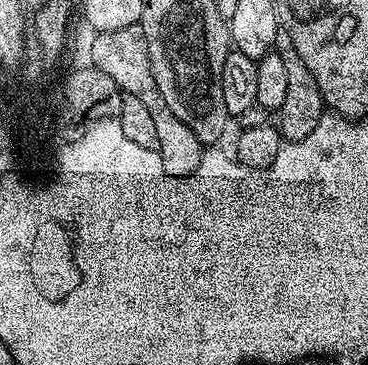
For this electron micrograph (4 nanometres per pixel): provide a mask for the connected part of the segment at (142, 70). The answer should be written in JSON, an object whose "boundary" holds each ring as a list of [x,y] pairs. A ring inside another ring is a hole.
{"boundary":[[[141,24],[120,27],[120,31],[95,32],[94,42],[90,45],[90,57],[94,68],[104,71],[108,79],[115,81],[126,93],[136,95],[148,111],[152,111],[152,120],[156,122],[156,136],[160,138],[157,152],[162,160],[164,171],[173,177],[187,177],[200,167],[200,159],[204,146],[200,139],[187,125],[180,123],[172,111],[168,111],[168,103],[160,95],[156,87],[156,79],[152,79],[152,59],[148,55],[148,39],[144,35]]]}

